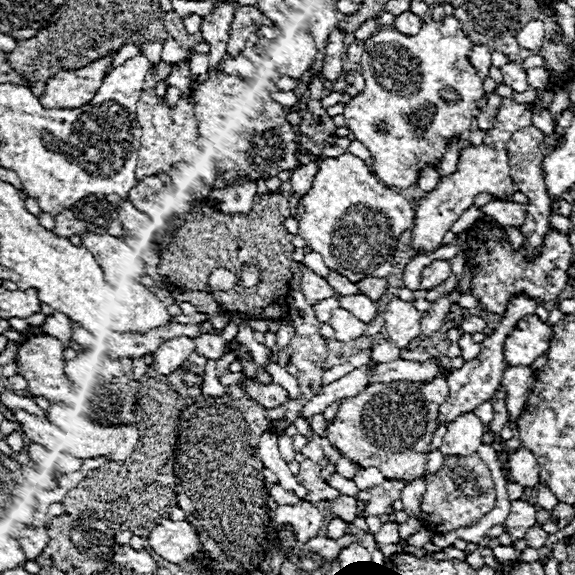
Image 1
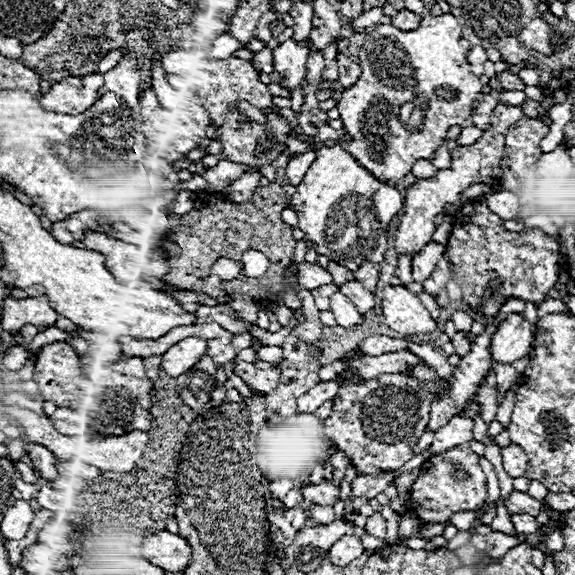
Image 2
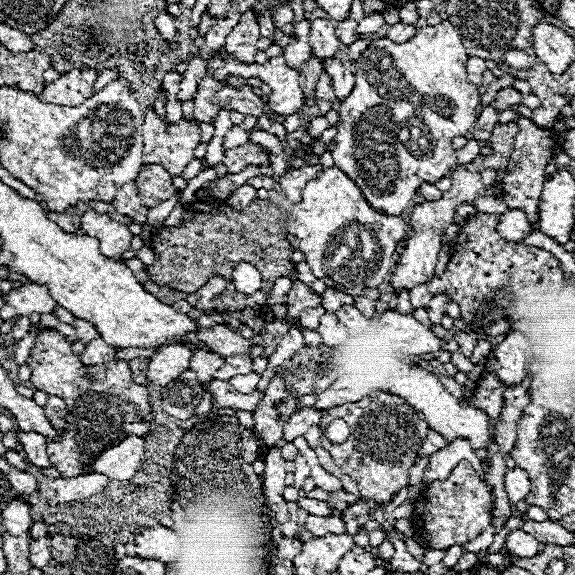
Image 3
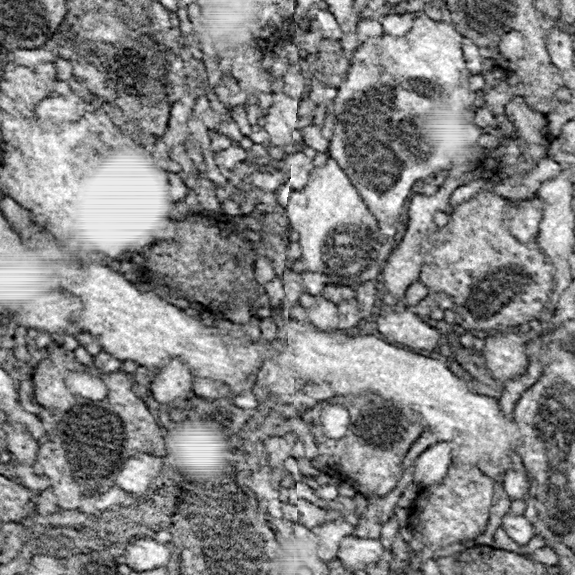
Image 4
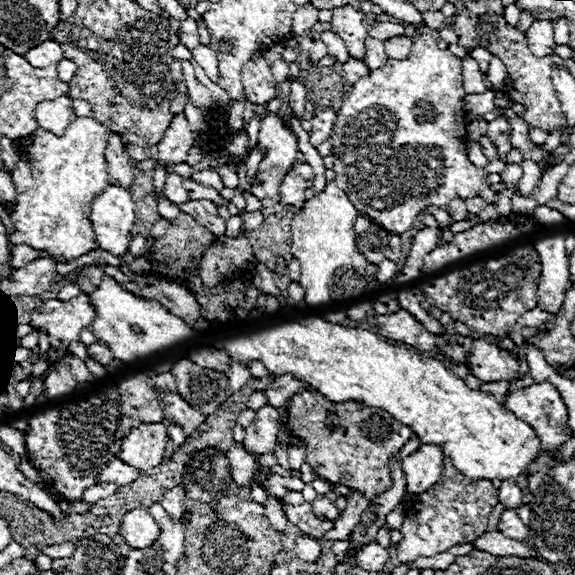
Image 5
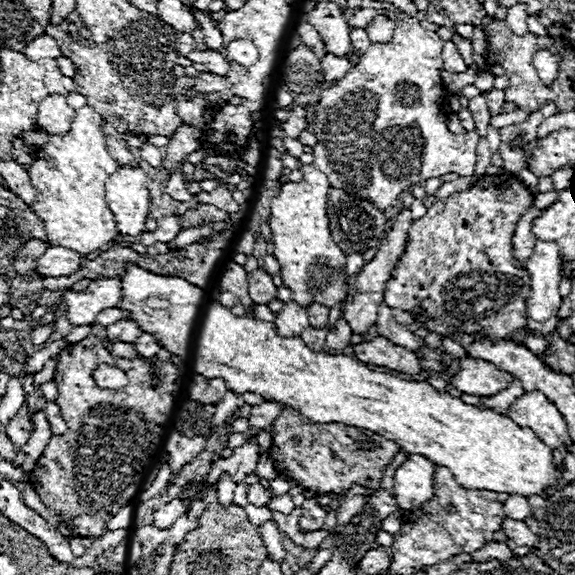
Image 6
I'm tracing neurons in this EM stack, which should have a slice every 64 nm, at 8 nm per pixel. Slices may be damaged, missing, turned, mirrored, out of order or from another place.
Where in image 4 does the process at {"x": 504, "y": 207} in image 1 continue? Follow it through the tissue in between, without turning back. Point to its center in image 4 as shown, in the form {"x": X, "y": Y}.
{"x": 529, "y": 213}

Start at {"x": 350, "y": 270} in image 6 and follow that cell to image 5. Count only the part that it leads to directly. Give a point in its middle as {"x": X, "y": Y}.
{"x": 386, "y": 270}

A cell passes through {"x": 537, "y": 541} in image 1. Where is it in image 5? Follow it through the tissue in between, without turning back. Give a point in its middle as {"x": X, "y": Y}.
{"x": 510, "y": 524}

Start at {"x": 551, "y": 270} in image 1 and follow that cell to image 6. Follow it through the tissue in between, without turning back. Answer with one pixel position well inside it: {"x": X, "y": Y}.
{"x": 457, "y": 262}

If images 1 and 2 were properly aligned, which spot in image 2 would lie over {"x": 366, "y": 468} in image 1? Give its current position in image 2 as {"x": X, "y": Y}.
{"x": 361, "y": 457}

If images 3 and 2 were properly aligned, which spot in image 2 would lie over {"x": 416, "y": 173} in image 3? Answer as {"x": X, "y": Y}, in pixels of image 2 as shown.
{"x": 412, "y": 155}

